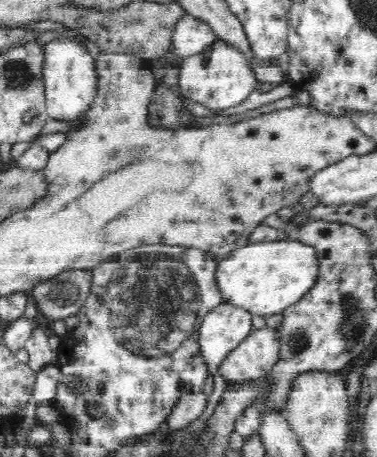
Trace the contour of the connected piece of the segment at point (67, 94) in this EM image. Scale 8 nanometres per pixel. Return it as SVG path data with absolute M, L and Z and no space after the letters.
M61 39L43 46L43 87L48 115L53 119L70 121L87 112L95 99L95 59L93 50L86 44Z

